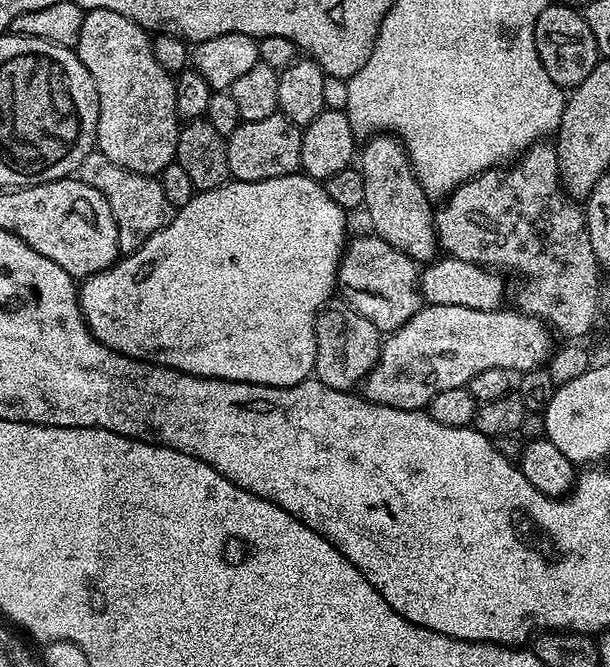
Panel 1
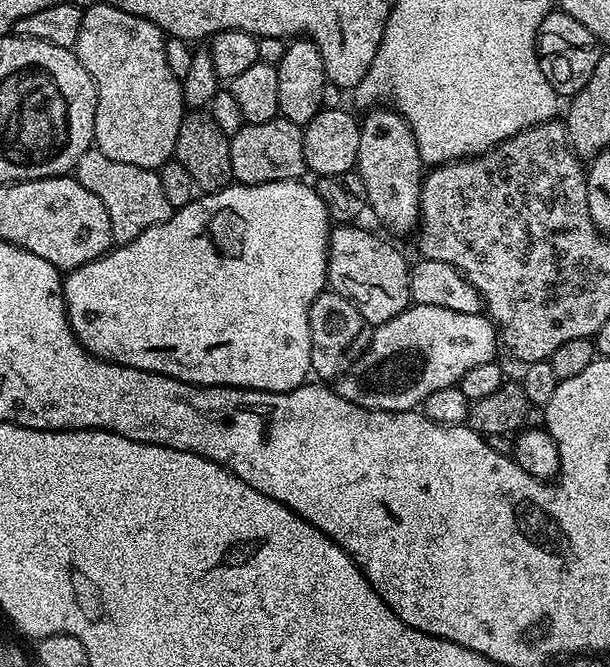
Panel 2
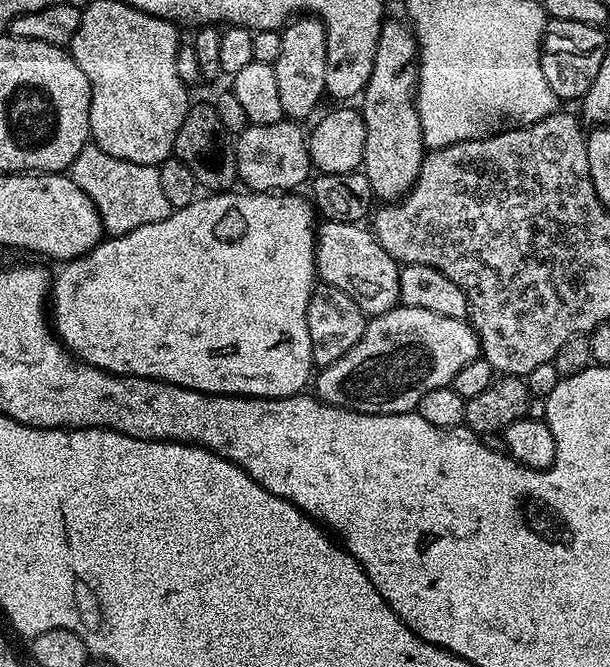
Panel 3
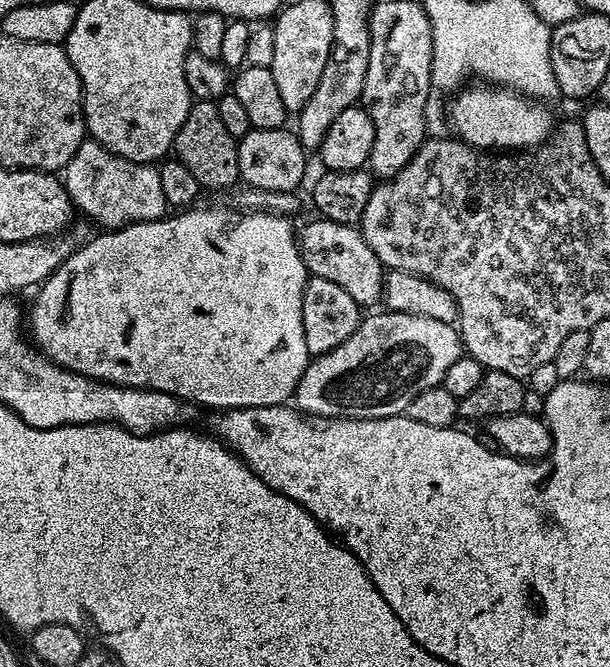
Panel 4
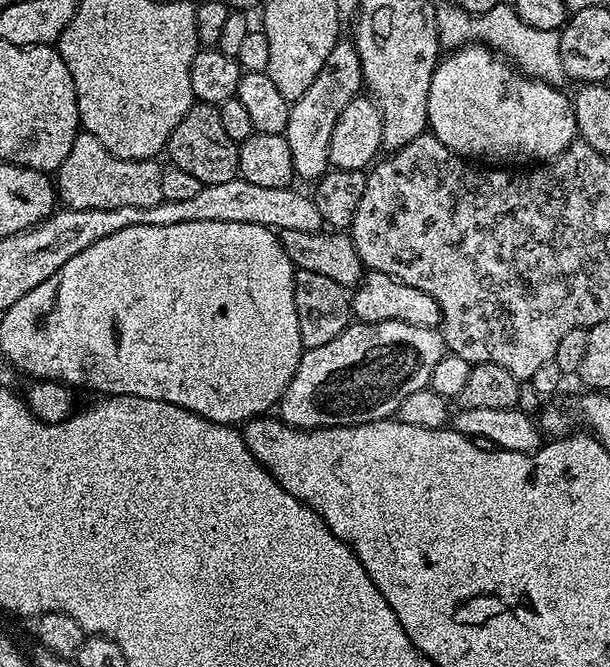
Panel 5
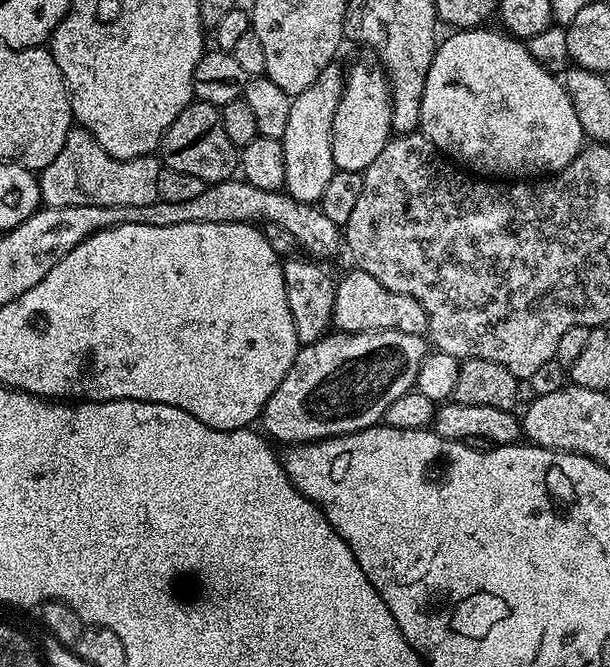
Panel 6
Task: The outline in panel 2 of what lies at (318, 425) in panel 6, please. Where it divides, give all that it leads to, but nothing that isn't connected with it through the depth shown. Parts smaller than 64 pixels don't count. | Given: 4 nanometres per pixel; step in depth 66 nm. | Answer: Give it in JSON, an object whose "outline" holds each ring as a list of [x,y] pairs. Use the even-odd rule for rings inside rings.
{"outline":[[[412,304],[386,323],[375,325],[367,350],[357,358],[354,366],[350,366],[348,372],[335,381],[334,390],[342,398],[363,408],[410,412],[419,409],[424,399],[434,394],[434,390],[459,385],[466,370],[474,370],[474,366],[482,366],[482,362],[496,360],[496,348],[498,352],[498,334],[487,315],[480,312],[458,314],[458,310],[446,310],[442,306]]]}

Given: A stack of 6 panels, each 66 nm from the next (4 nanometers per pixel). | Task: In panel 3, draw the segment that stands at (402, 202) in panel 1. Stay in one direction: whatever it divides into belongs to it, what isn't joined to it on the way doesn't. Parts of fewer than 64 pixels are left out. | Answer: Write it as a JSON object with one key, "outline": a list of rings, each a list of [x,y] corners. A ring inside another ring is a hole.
{"outline":[[[385,19],[380,27],[374,70],[362,93],[362,111],[366,122],[362,170],[370,182],[373,197],[380,202],[395,202],[407,194],[426,155],[414,99],[418,75],[416,33],[403,19],[400,20]]]}

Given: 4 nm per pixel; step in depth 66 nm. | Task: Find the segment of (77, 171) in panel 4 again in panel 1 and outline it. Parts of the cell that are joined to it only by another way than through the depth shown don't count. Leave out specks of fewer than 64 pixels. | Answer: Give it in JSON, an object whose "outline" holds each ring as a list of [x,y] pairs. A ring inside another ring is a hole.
{"outline":[[[93,150],[82,158],[78,179],[94,186],[110,202],[114,222],[118,226],[118,246],[121,253],[136,252],[158,230],[162,230],[176,217],[176,207],[166,198],[156,176],[143,176],[134,170],[114,166],[100,151]]]}

